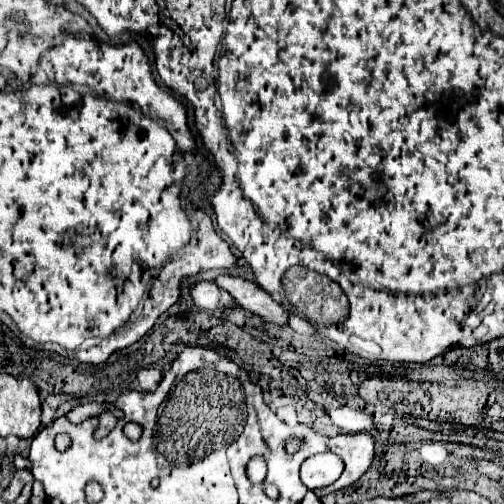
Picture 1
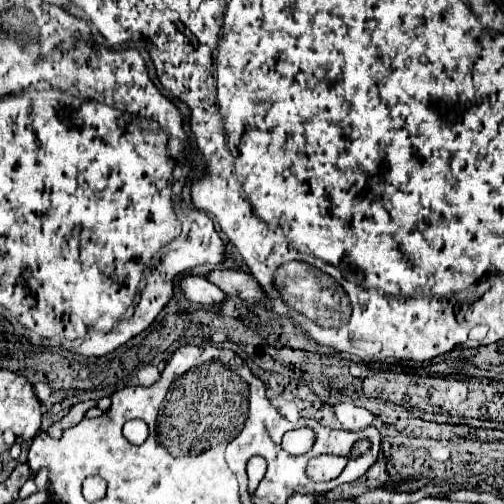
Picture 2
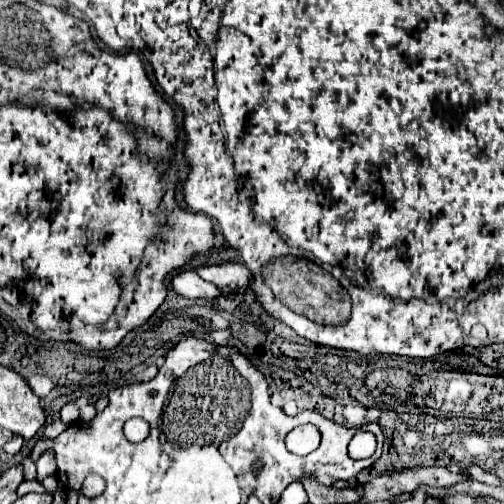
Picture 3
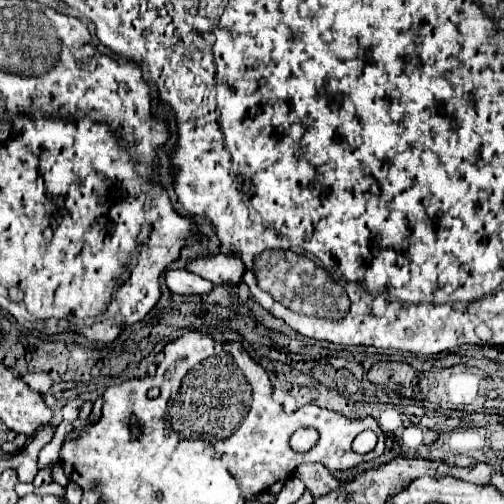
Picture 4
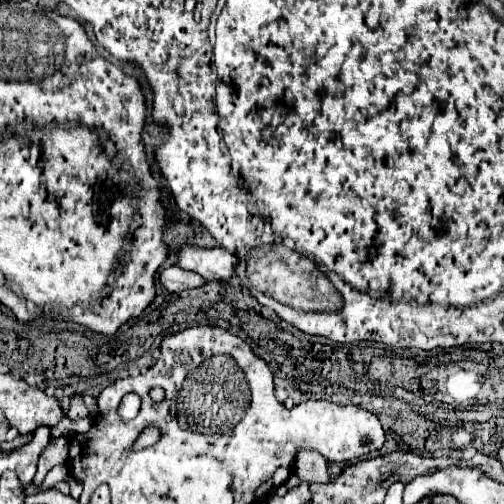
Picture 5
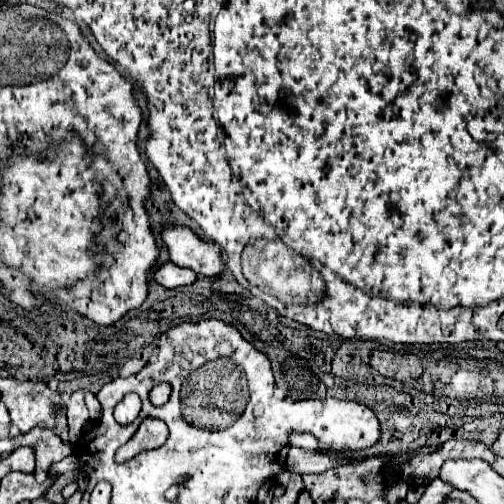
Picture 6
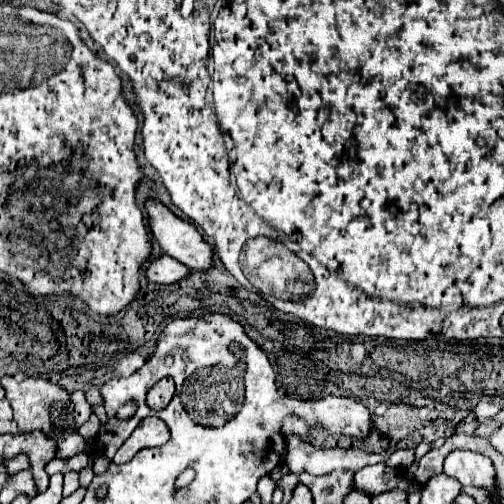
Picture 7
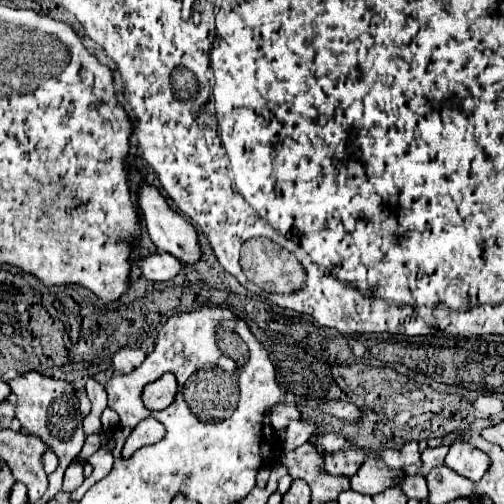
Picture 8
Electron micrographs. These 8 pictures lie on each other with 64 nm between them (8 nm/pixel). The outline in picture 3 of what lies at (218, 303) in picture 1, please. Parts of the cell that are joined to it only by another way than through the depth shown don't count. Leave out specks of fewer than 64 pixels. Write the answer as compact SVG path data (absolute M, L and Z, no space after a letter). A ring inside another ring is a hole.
M194 270L190 272L180 272L172 278L174 290L184 296L184 298L206 298L206 300L216 300L222 292L218 286L202 280Z

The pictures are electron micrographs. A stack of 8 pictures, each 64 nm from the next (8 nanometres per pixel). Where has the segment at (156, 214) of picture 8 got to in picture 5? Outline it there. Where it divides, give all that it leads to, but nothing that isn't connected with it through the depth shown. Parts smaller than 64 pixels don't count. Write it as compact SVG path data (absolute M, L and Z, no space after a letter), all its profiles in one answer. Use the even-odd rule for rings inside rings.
M184 246L178 254L178 266L184 270L192 270L206 278L208 282L220 282L234 276L238 260L224 248L196 248Z

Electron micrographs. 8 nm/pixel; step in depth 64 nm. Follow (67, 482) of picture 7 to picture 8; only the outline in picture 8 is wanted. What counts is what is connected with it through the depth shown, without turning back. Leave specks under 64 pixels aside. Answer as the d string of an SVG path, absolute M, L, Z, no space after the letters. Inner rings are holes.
M72 462L64 474L64 492L74 492L80 484L84 482L84 476L82 476L82 464L78 462Z

